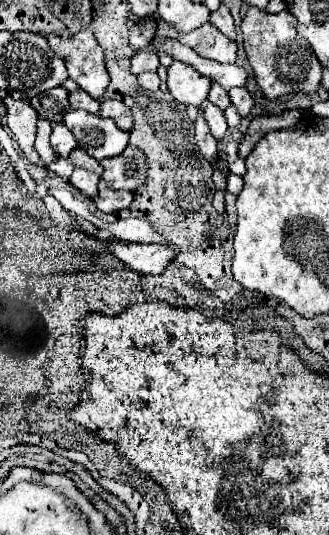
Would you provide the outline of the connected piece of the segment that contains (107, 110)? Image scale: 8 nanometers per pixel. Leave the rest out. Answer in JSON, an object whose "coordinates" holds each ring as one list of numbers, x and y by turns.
{"coordinates":[[105,98,103,104,101,104,101,110,99,110,99,116,103,116,103,118,113,118,115,124,121,128,121,126,123,126,123,112,129,112,129,108,127,108,123,102]]}

